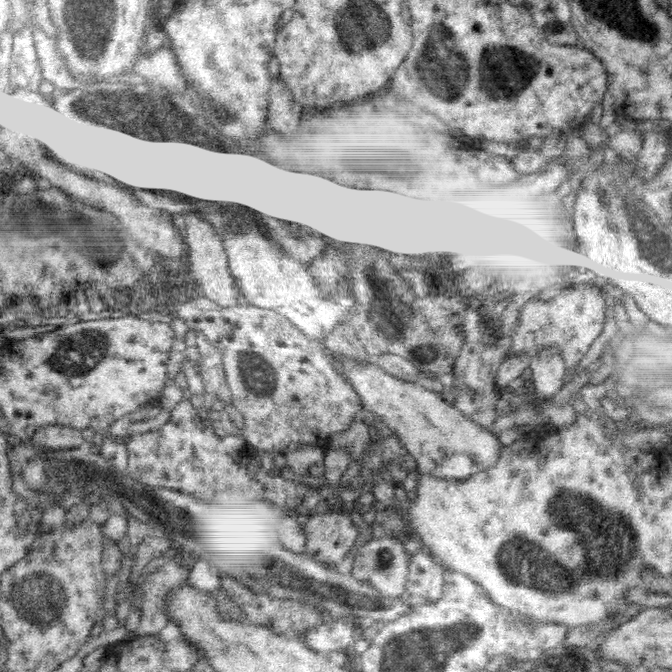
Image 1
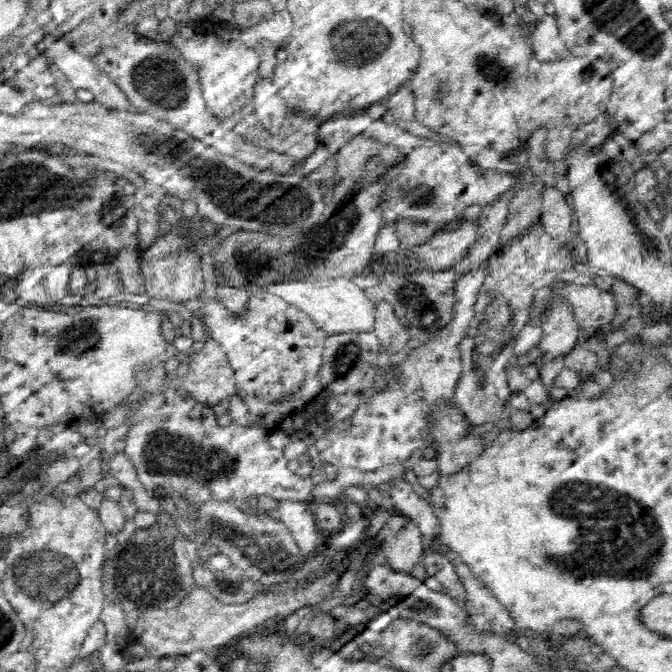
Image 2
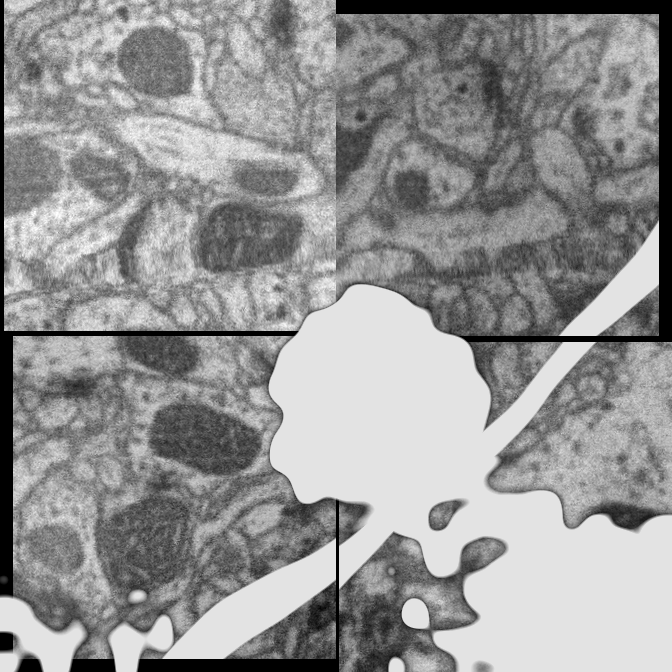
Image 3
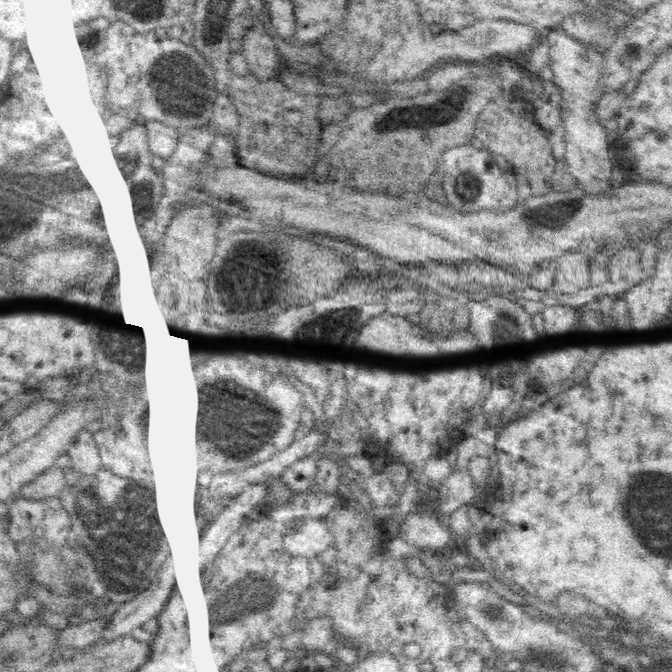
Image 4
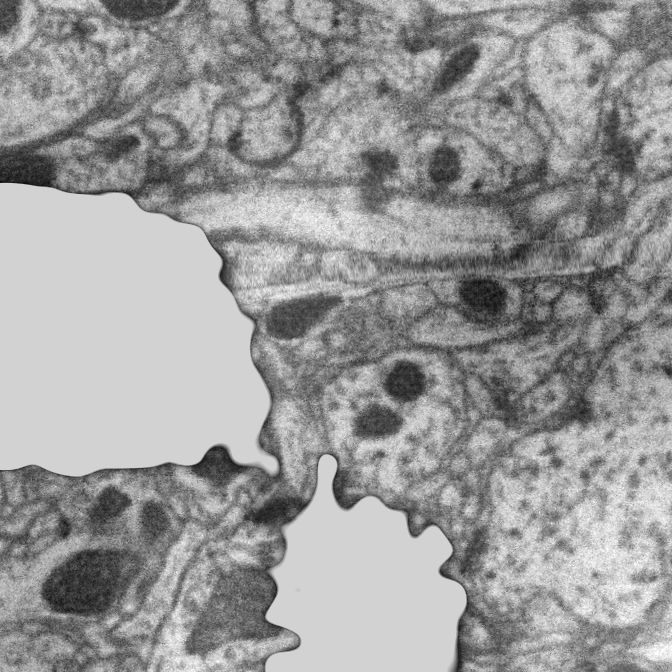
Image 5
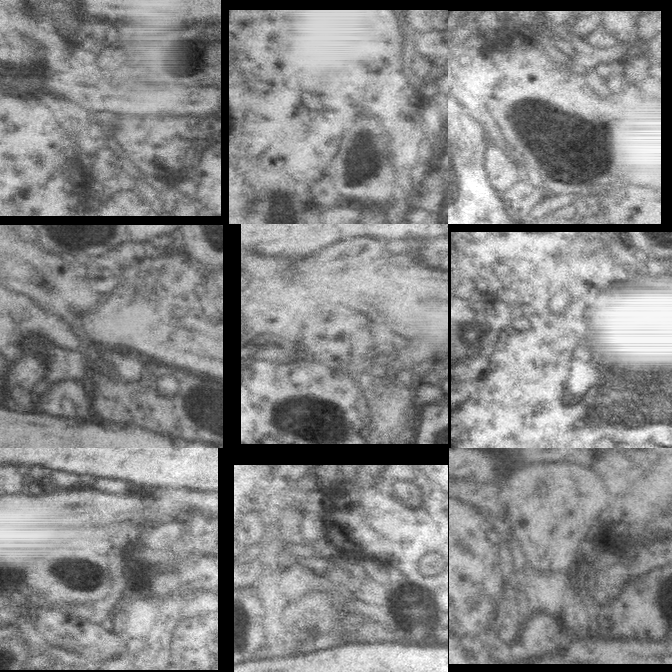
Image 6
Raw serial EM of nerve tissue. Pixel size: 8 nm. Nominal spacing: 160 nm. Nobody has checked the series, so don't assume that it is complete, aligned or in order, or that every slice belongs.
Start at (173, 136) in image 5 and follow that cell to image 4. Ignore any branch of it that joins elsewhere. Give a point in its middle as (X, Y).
(164, 140)

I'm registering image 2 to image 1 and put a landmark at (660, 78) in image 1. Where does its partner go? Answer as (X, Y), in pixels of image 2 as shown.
(657, 89)

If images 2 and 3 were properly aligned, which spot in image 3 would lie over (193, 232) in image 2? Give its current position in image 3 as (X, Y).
(184, 212)

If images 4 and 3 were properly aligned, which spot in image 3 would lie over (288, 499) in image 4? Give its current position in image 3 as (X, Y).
(272, 505)

